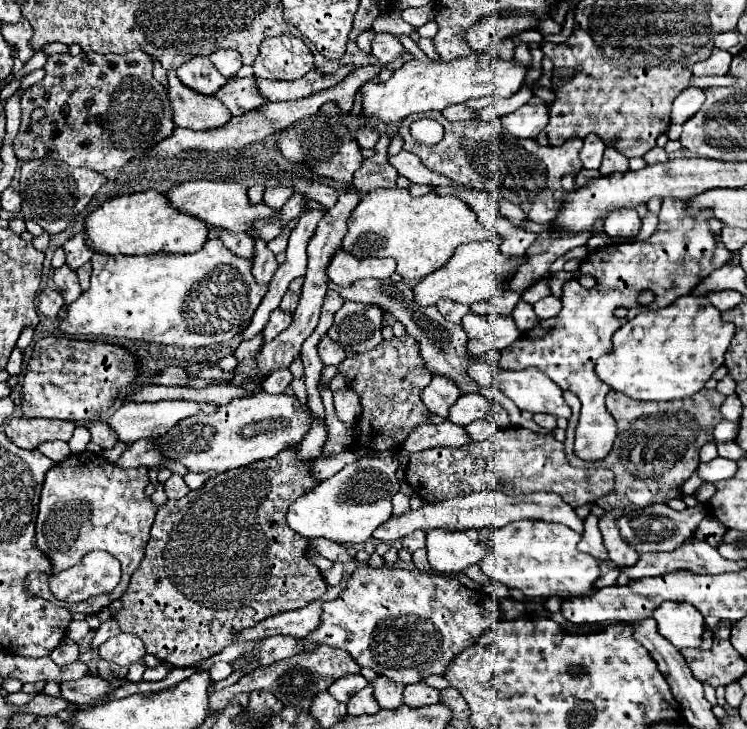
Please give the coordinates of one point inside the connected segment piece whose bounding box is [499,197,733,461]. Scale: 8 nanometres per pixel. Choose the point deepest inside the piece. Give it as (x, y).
(683, 250)

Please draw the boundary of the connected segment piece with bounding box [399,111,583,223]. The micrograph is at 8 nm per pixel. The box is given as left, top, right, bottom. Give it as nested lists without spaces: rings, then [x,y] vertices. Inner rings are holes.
[[[429,111],[421,117],[437,119],[445,127],[445,137],[437,145],[421,145],[413,141],[409,125],[417,119],[417,115],[409,115],[407,119],[403,119],[399,129],[405,139],[407,151],[419,155],[425,167],[449,177],[451,181],[457,181],[469,189],[495,191],[501,197],[515,201],[529,217],[533,217],[533,221],[553,221],[557,217],[561,201],[565,199],[565,193],[575,191],[575,175],[581,169],[579,151],[583,145],[579,137],[567,139],[567,143],[563,143],[561,147],[543,147],[535,139],[517,139],[509,131],[505,133],[499,117],[491,121],[447,121],[439,111]]]

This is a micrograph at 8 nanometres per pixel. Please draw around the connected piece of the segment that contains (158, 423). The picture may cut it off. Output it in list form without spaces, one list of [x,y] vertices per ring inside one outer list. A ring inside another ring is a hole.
[[[171,399],[171,401],[155,401],[155,403],[123,403],[111,417],[109,423],[111,427],[117,431],[119,441],[125,443],[135,443],[135,439],[143,439],[143,437],[159,437],[165,435],[169,429],[173,429],[181,419],[197,415],[197,413],[215,413],[219,405],[215,403],[203,403],[203,401],[185,401],[185,399]]]

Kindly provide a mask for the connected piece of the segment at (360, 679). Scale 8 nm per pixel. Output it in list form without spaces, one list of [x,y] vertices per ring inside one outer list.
[[[345,675],[341,679],[337,679],[331,687],[329,687],[329,693],[337,699],[337,701],[343,701],[347,703],[357,691],[361,691],[363,687],[367,687],[369,683],[365,681],[363,675]]]

